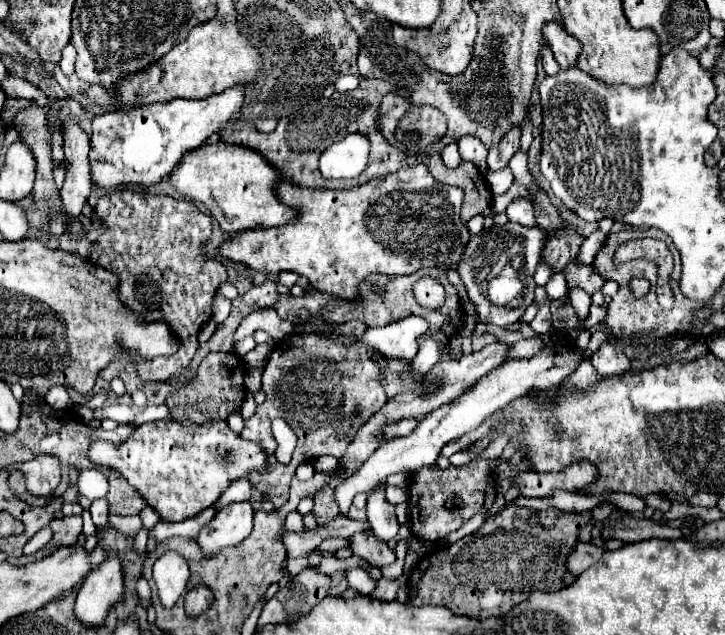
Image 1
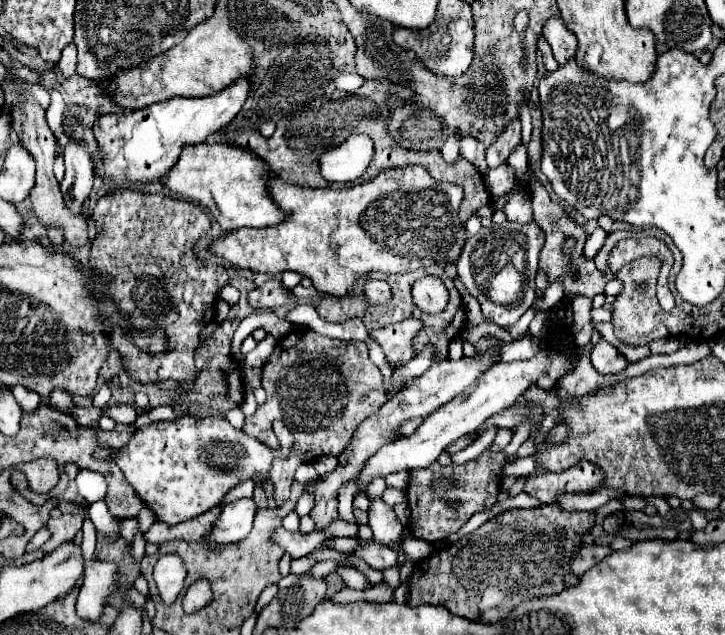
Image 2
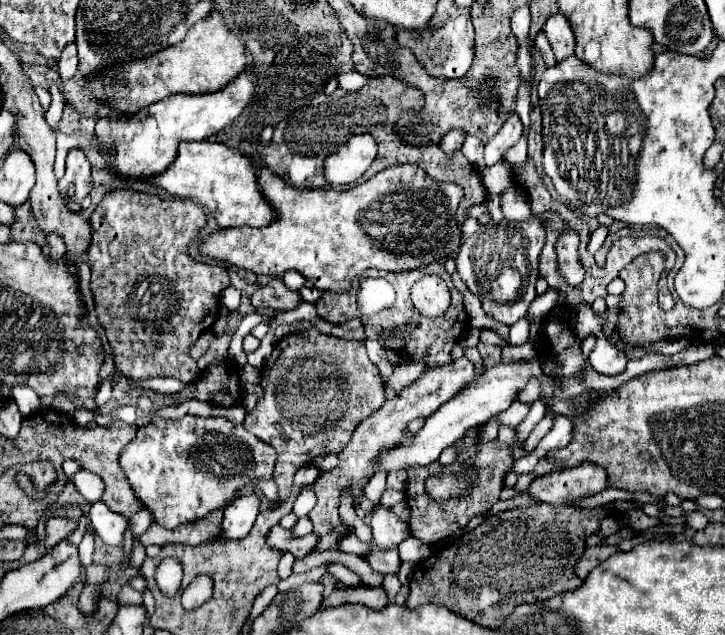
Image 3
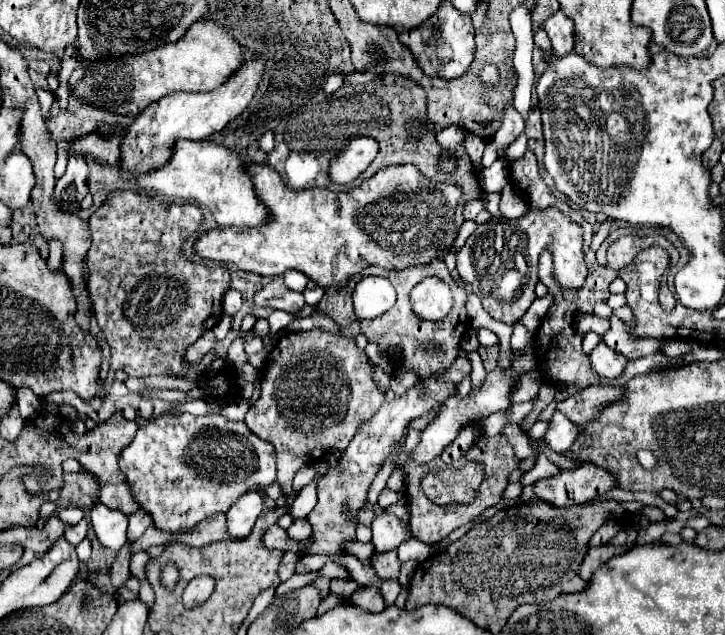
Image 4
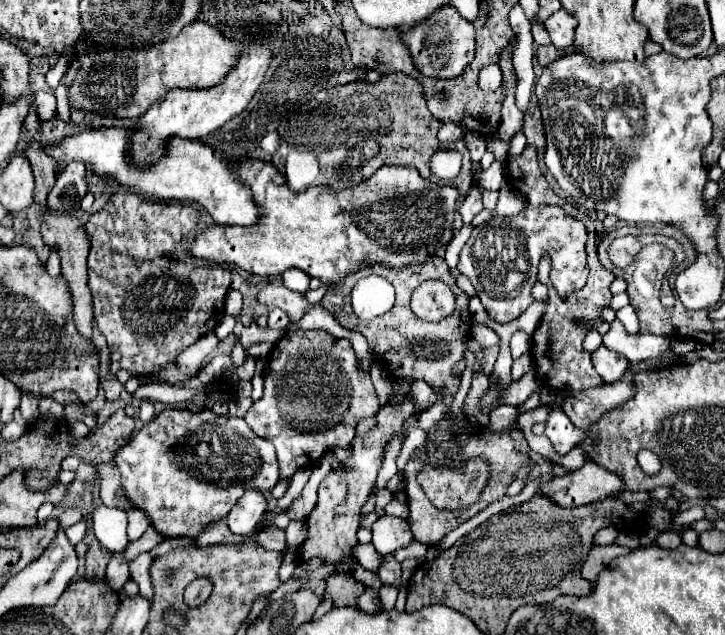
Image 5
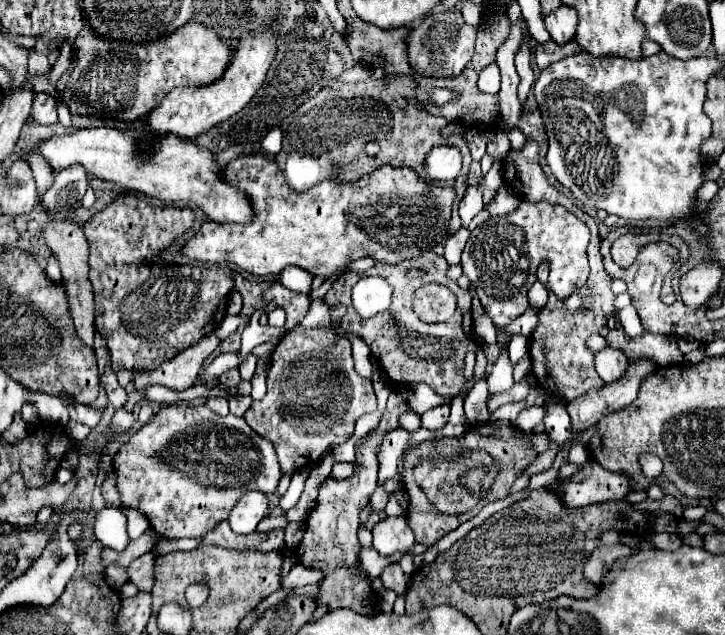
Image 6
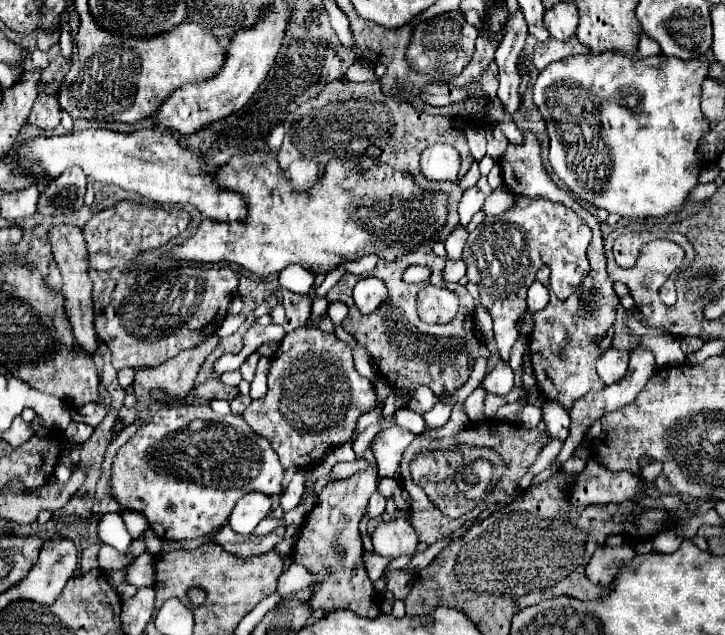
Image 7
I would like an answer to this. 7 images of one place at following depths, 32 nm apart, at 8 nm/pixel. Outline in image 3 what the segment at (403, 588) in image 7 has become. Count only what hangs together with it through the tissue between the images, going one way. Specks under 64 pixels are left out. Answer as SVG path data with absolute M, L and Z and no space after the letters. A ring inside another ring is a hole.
M376 544L370 546L370 552L364 556L364 560L372 566L372 570L388 574L388 572L398 572L400 570L400 556L398 550L382 550Z

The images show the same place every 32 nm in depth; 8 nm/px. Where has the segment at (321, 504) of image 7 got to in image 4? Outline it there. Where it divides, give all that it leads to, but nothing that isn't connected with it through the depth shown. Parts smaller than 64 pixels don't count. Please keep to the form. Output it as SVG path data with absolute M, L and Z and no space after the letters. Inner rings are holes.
M460 356L444 372L432 374L428 378L422 378L422 386L420 388L412 386L402 396L388 398L382 404L382 408L356 430L354 438L350 440L346 450L340 454L338 464L332 466L318 480L318 486L316 486L316 490L318 490L318 504L308 514L308 520L312 524L312 538L314 538L314 544L308 550L308 554L344 554L342 542L352 540L356 536L354 534L354 530L356 530L356 514L362 508L362 504L366 500L368 486L374 480L376 472L380 470L380 464L384 462L384 456L388 456L392 444L398 444L398 442L402 442L406 438L408 422L428 414L434 406L442 404L448 396L456 394L456 388L460 386L460 382L464 378L468 378L470 374L472 374L470 362L466 360L466 356ZM342 508L348 508L354 514L354 518L350 520L350 518L342 516ZM332 580L332 592L340 594L340 596L350 596L350 592L358 590L360 584L358 582L344 582L344 580Z

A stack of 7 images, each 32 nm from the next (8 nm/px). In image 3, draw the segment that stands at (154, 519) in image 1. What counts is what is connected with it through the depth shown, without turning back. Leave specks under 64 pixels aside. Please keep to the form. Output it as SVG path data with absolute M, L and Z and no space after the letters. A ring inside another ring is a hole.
M142 508L136 516L130 518L130 524L132 524L132 532L134 532L134 536L142 536L142 534L148 530L148 526L150 526L152 522L154 522L152 512L148 512L148 508Z

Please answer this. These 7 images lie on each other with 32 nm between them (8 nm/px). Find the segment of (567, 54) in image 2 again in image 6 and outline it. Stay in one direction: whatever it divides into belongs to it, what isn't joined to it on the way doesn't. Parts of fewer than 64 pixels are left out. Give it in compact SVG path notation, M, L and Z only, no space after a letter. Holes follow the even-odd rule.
M560 6L556 12L548 14L544 18L546 30L550 32L550 38L564 46L568 42L574 40L574 32L576 32L576 12L568 12L568 8Z

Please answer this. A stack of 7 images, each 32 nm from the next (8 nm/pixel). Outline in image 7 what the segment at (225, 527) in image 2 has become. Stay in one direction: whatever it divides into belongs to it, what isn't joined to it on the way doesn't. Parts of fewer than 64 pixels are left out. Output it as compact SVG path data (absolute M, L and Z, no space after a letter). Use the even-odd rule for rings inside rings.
M248 492L230 514L230 528L238 534L250 534L256 524L270 514L272 500L262 492Z

